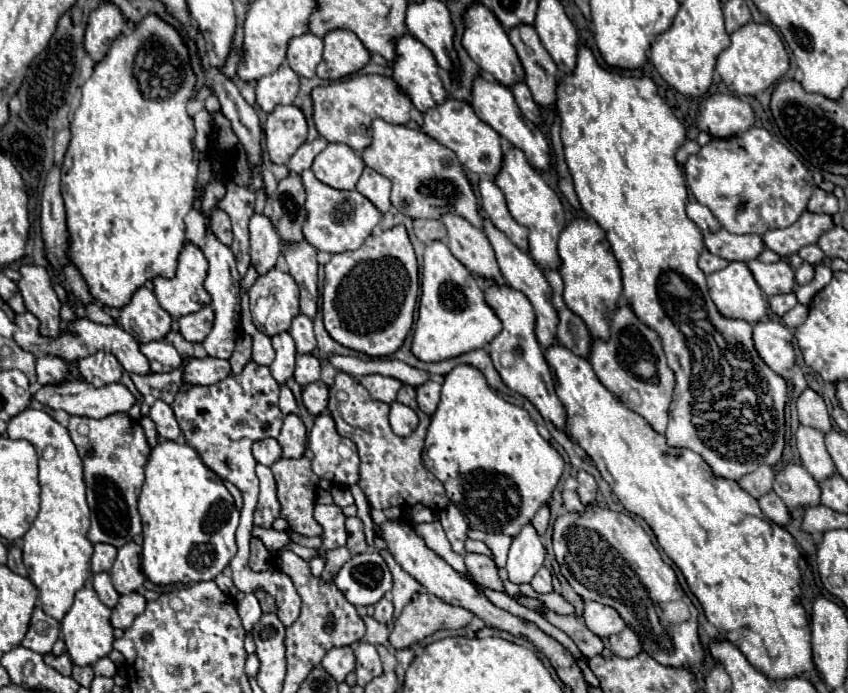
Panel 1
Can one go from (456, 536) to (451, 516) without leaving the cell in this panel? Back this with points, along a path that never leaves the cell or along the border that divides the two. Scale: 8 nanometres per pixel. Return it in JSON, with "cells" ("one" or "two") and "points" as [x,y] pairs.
{"cells":"one","points":[[457,526]]}

